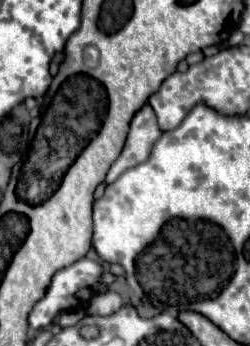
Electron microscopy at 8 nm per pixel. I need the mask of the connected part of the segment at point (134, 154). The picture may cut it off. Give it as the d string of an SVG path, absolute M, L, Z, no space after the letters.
M145 104L131 120L131 130L129 130L125 148L123 148L121 156L109 168L105 184L115 182L117 176L123 174L127 168L133 168L133 166L141 164L143 160L147 160L151 154L151 146L155 144L155 140L159 136L161 136L161 130L157 126L155 112L149 104Z

